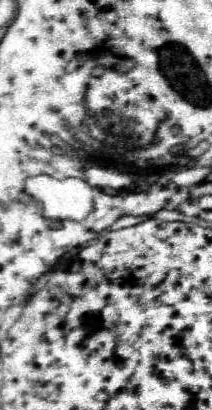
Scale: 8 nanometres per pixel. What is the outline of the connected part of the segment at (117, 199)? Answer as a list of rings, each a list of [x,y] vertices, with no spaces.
[[[157,188],[147,192],[99,192],[93,216],[153,216],[161,208],[177,208],[179,190]]]

